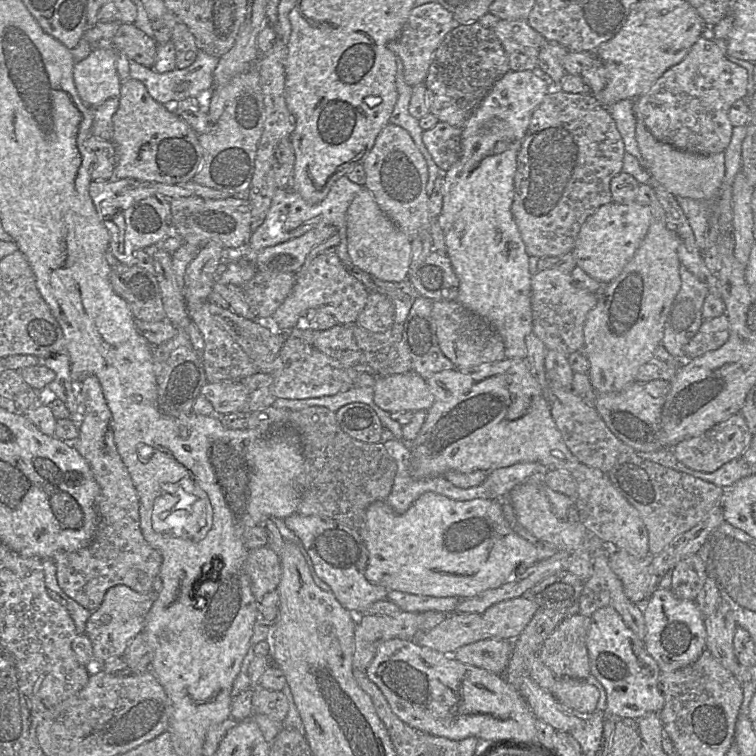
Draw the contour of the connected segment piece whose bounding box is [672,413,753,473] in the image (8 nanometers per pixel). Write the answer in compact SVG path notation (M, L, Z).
M740 413L714 425L704 433L682 440L673 447L676 458L685 466L700 472L714 472L724 464L739 458L749 446L753 434Z

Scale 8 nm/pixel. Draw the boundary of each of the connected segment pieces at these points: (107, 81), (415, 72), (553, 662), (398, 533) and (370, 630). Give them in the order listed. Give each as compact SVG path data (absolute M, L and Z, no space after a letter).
M93 49L85 59L75 63L73 79L79 96L88 106L119 97L122 81L116 70L115 49Z
M437 2L411 9L397 39L389 43L389 48L402 61L404 80L410 87L424 83L435 50L455 25L453 14Z
M575 614L566 617L544 641L539 659L556 678L586 680L590 675L587 635L590 618Z
M425 492L418 497L411 507L403 514L397 514L386 501L375 501L366 510L366 525L358 530L366 544L368 562L365 578L372 584L382 586L388 591L400 591L408 594L431 597L470 598L486 590L498 588L522 567L539 562L537 545L521 537L509 524L504 516L501 499L475 498L469 501L455 501L433 492Z
M401 612L397 616L359 616L354 630L353 670L365 671L378 647L392 639L417 639L420 633L418 612Z

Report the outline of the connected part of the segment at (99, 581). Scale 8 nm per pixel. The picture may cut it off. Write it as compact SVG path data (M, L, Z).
M85 377L81 383L84 402L83 421L79 425L76 449L90 465L100 487L98 527L89 546L74 551L56 552L56 577L64 594L82 607L94 611L113 586L125 585L138 593L154 593L153 581L159 575L161 554L144 539L140 529L139 497L130 474L114 442L112 416L98 378Z

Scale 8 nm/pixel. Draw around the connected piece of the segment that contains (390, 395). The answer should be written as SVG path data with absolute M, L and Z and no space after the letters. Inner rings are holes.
M413 370L376 377L373 391L375 404L389 413L427 411L433 404L426 379Z

